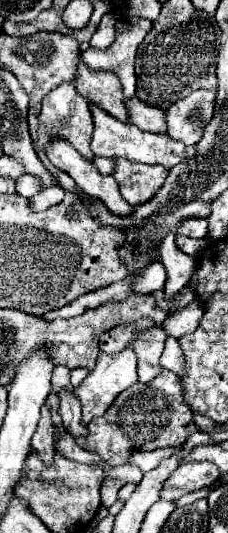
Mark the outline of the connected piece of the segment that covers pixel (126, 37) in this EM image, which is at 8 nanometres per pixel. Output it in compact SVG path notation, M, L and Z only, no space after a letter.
M125 16L117 20L117 38L109 50L87 48L81 58L93 70L111 70L119 76L125 98L133 98L137 92L135 56L137 48L151 30L151 20L139 16Z

